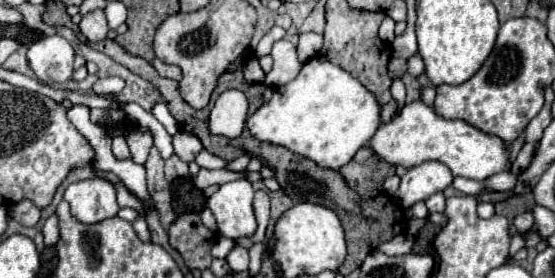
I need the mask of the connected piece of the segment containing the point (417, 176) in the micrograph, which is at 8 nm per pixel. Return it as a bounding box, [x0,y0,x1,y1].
[394,162,452,208]

